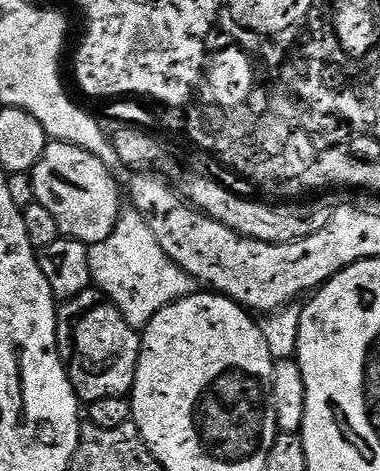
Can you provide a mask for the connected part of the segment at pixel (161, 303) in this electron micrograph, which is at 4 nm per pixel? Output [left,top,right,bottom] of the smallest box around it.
[88,209,194,326]

